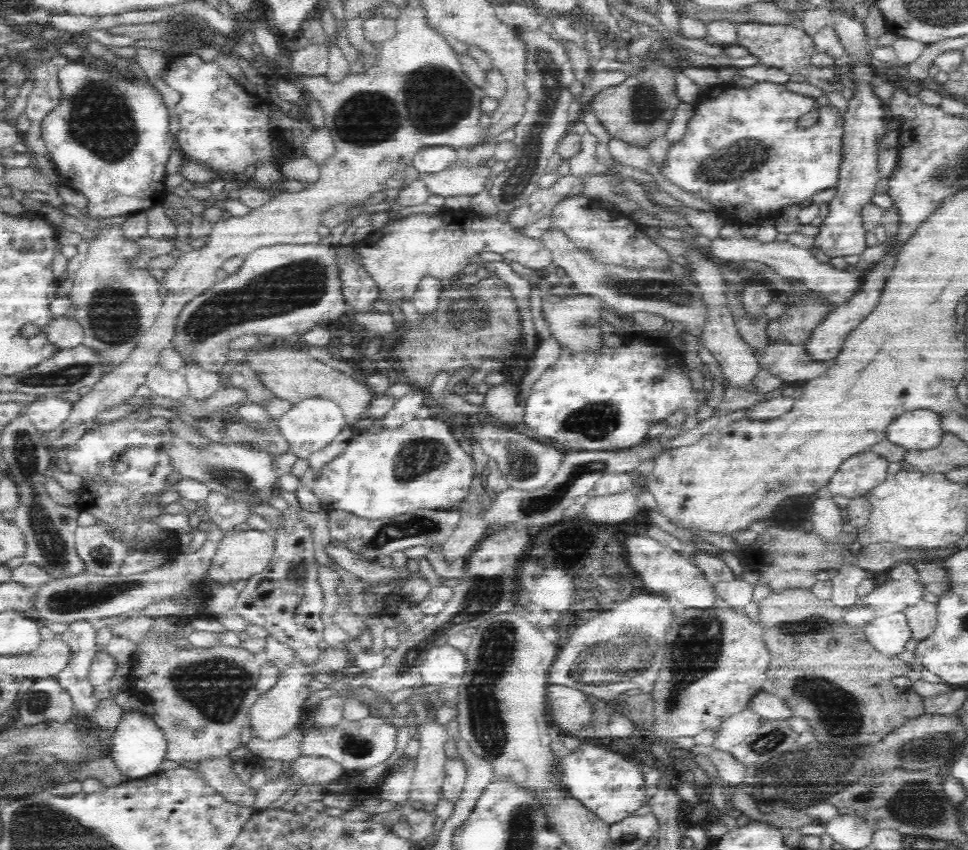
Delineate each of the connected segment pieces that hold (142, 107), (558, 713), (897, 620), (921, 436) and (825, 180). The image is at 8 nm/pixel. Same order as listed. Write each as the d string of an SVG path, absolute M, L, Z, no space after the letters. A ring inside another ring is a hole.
M70 62L60 69L59 80L63 102L44 120L44 142L52 155L56 171L64 187L76 190L89 201L90 218L122 216L136 211L147 211L166 197L165 164L172 149L178 147L170 138L170 110L164 102L162 90L149 80L142 80L126 69L104 68L90 62Z
M551 685L548 708L551 722L573 736L578 736L594 722L594 702L576 688Z
M903 612L876 618L864 626L864 634L872 646L882 654L898 656L911 638L910 627Z
M916 409L894 417L886 425L884 441L906 451L921 451L934 448L943 434L938 413Z
M754 83L750 87L726 85L700 97L697 112L690 120L684 139L668 152L668 166L662 170L672 184L699 195L714 207L728 208L732 218L777 217L782 208L799 205L815 194L835 188L839 179L840 147L844 113L832 106L818 109L817 100L790 92L784 84ZM818 110L821 117L814 127L800 126L804 114Z

